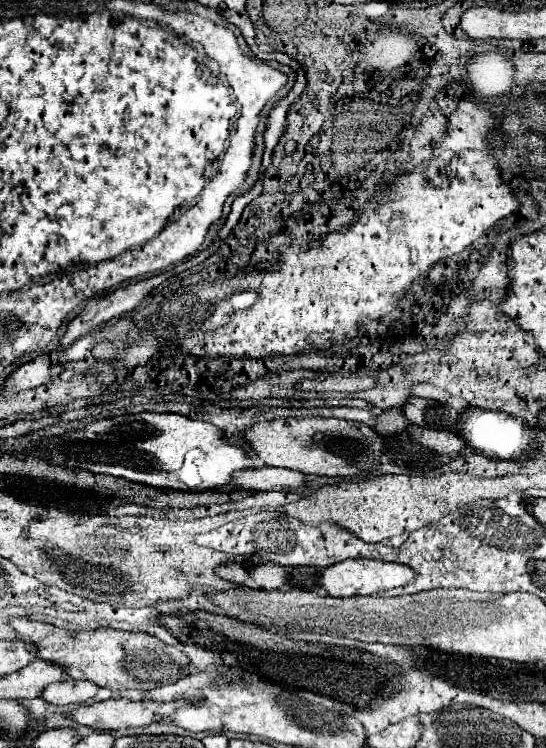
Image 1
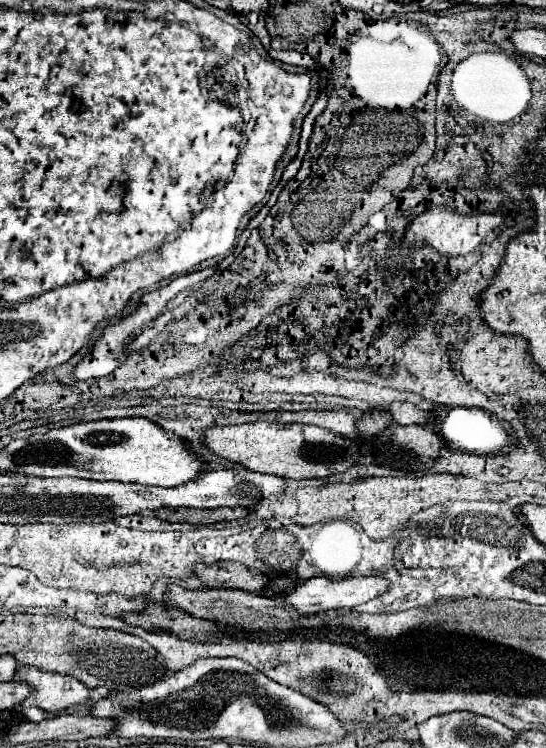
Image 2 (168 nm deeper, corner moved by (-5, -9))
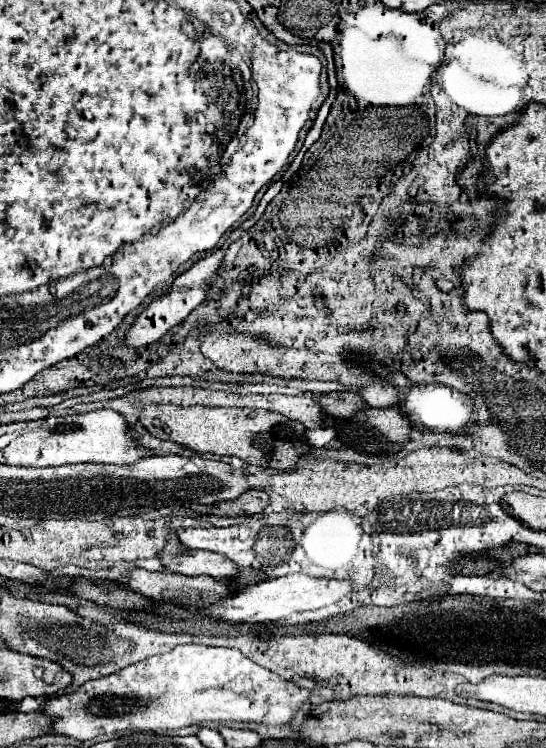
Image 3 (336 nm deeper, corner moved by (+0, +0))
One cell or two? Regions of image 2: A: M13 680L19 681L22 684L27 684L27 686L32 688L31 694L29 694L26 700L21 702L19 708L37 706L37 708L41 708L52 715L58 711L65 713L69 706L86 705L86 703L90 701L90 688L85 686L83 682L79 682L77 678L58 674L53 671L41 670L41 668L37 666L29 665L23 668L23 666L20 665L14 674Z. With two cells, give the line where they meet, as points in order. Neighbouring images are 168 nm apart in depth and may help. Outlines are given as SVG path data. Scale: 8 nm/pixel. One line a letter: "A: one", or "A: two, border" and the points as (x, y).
A: one

